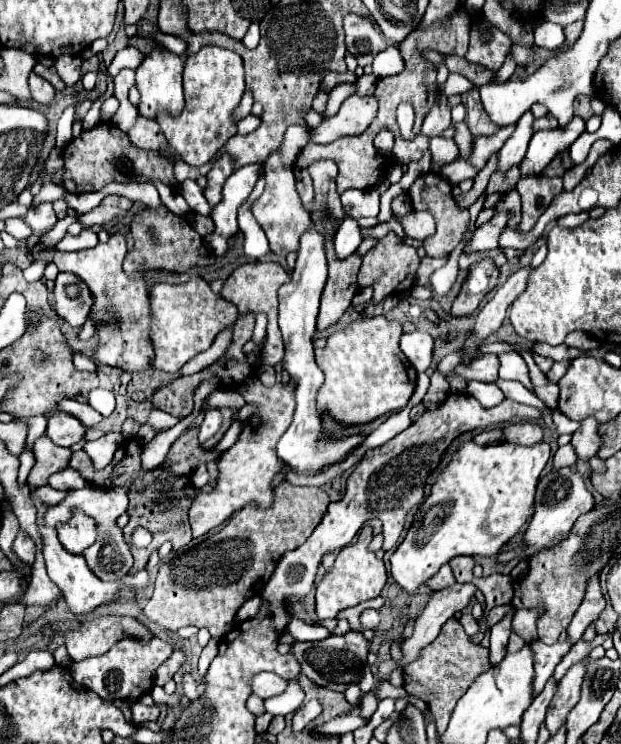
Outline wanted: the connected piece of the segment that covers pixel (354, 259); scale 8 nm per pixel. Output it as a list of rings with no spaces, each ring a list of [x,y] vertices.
[[[328,242],[328,280],[320,298],[320,314],[318,314],[318,332],[334,326],[344,310],[350,306],[352,296],[356,294],[356,274],[360,268],[360,258],[352,254],[344,262],[336,262],[332,254],[332,242]]]

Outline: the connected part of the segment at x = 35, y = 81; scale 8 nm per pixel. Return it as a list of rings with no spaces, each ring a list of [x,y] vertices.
[[[34,72],[30,74],[28,78],[28,84],[30,84],[30,92],[32,92],[32,98],[44,106],[52,106],[54,104],[54,96],[56,96],[56,90],[48,84],[48,82],[42,82],[40,76],[36,76]]]

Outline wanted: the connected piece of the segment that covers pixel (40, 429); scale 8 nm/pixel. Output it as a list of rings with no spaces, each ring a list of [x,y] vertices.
[[[32,416],[32,418],[24,418],[28,422],[28,438],[26,442],[34,442],[36,438],[40,438],[46,432],[46,416]]]

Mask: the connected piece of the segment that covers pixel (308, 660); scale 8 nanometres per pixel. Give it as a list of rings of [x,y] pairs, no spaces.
[[[350,630],[342,636],[332,634],[320,642],[294,642],[290,652],[298,660],[302,674],[306,674],[314,684],[334,692],[346,692],[352,684],[360,682],[366,668],[368,648],[370,648],[370,642],[360,632]]]

